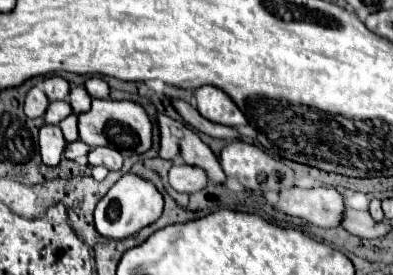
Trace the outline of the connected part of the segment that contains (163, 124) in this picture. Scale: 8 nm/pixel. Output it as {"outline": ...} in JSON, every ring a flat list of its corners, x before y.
{"outline":[[159,113,159,129,161,129,161,159,175,161,177,155,183,155,188,165,198,166,207,171,211,183,222,184,226,175,213,155,213,151,199,139,199,135,189,129,185,123,175,121,163,113]]}

